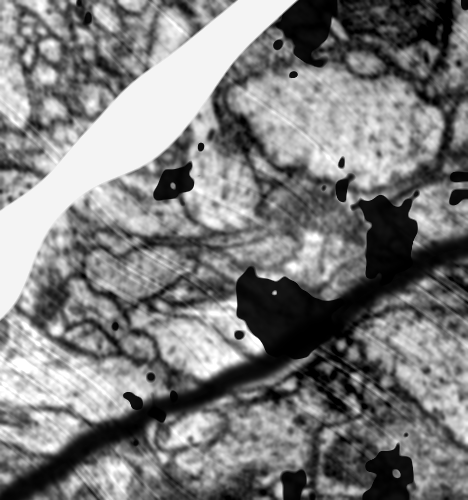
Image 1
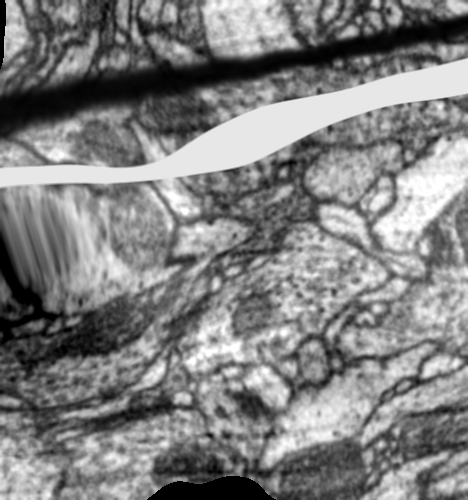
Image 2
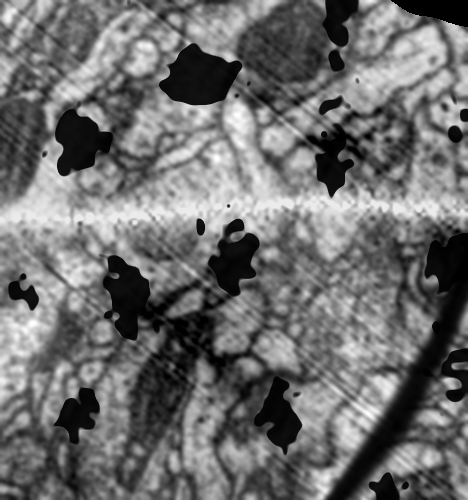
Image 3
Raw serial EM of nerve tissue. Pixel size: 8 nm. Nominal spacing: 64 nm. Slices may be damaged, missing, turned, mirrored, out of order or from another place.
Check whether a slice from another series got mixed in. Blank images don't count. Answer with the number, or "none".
none

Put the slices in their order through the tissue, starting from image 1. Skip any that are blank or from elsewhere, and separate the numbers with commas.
1, 2, 3

